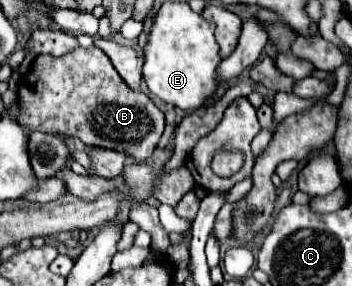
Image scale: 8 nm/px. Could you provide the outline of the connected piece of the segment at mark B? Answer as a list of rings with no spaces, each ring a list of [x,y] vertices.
[[[76,48],[74,52],[54,58],[48,54],[40,54],[32,68],[28,70],[26,76],[20,80],[18,88],[18,98],[22,104],[22,114],[20,122],[30,128],[30,130],[40,130],[40,132],[50,132],[50,134],[66,134],[66,136],[78,136],[84,144],[90,146],[102,146],[102,148],[112,148],[126,152],[128,156],[134,156],[136,162],[144,162],[150,158],[154,152],[162,132],[164,132],[164,112],[144,94],[130,90],[116,68],[112,66],[110,58],[98,48]]]

